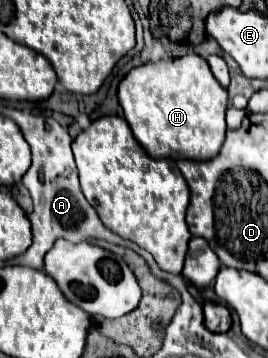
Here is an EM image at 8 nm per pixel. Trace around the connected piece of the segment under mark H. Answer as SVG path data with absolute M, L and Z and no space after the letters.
M190 53L178 59L164 57L156 63L144 63L136 69L132 69L118 85L118 101L124 109L126 121L136 137L136 141L146 149L146 153L154 159L194 159L194 161L206 161L210 157L218 155L218 149L222 147L224 133L226 133L226 109L228 109L228 91L218 85L214 79L208 63L204 57Z

